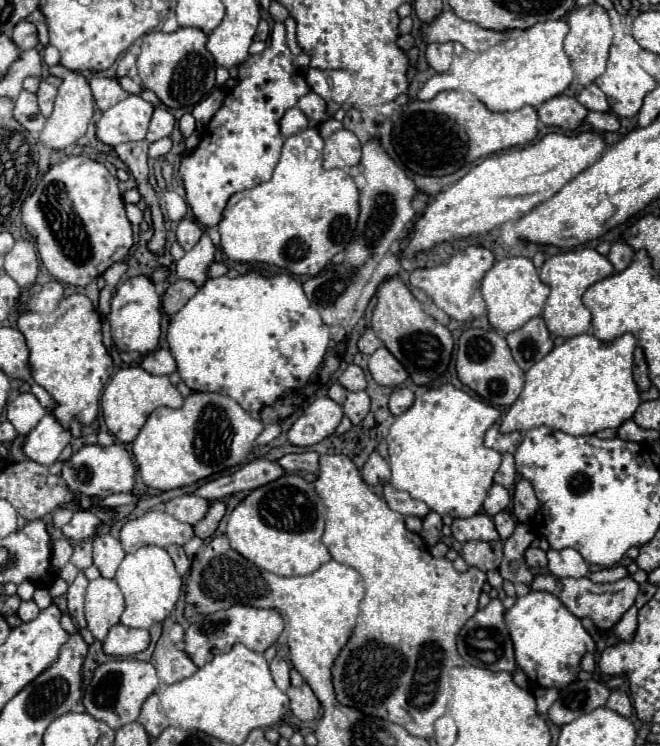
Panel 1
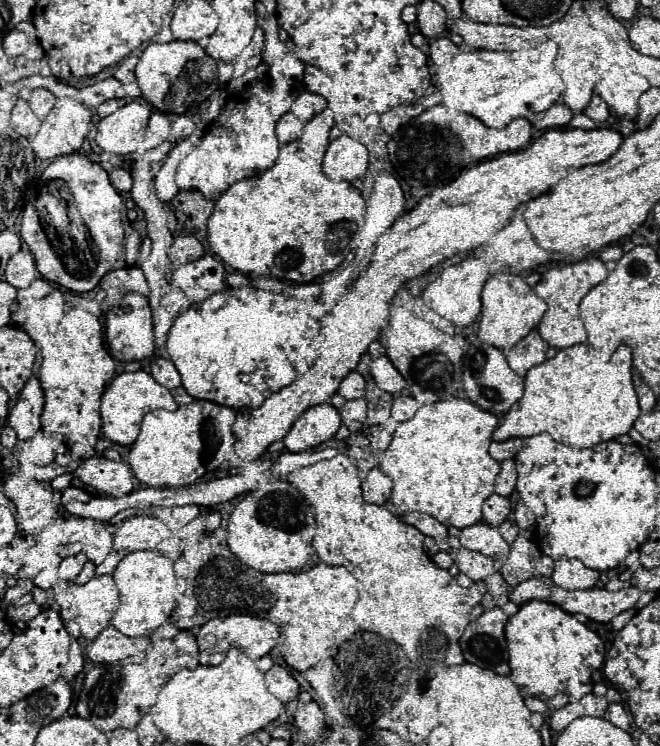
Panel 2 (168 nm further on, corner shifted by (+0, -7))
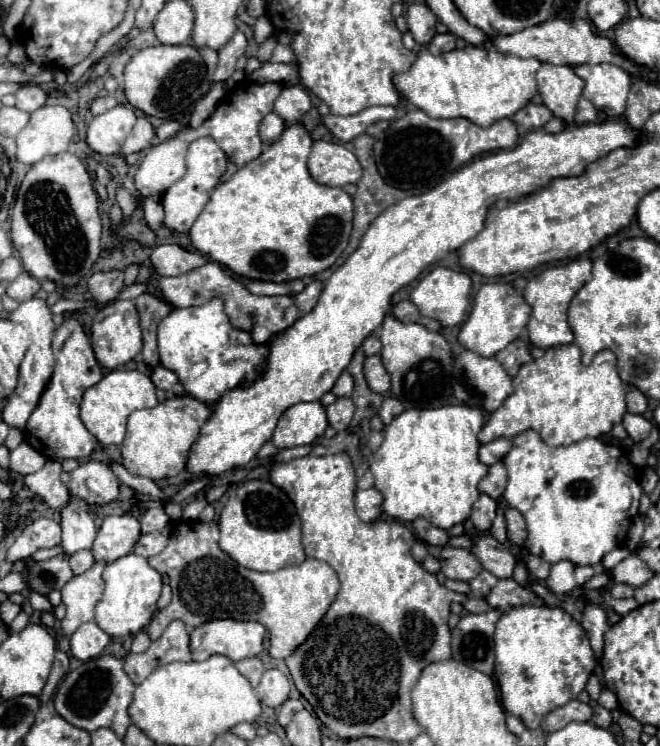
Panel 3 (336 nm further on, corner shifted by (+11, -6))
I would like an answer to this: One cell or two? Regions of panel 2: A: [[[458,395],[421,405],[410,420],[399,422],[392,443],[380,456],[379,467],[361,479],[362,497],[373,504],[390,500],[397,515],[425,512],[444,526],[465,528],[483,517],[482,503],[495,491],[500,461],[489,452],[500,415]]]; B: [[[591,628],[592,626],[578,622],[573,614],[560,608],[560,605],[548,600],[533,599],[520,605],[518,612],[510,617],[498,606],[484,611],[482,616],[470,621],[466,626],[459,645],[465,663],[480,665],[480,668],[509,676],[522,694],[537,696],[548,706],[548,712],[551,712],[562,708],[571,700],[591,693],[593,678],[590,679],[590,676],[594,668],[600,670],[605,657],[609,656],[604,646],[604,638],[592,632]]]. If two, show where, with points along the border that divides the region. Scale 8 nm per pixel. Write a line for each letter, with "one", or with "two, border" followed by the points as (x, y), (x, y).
A: two, border (378, 467), (392, 481), (389, 499)
B: two, border (509, 617), (504, 627), (510, 666), (509, 675)

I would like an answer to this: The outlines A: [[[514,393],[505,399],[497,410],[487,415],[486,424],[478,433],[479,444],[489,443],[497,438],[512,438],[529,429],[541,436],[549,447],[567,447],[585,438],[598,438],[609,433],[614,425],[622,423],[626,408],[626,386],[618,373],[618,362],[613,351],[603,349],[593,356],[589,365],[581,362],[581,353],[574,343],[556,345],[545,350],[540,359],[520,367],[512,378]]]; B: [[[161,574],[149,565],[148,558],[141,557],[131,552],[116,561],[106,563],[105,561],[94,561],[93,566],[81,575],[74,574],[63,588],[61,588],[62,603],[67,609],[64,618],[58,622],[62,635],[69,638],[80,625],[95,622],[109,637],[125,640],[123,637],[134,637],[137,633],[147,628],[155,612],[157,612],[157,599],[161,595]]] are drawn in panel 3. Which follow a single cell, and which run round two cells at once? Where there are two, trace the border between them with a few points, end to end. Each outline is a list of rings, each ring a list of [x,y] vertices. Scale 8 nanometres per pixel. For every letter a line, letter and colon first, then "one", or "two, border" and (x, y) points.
A: one
B: two, border (106, 563), (101, 574), (104, 582), (102, 594), (94, 606), (94, 621)

